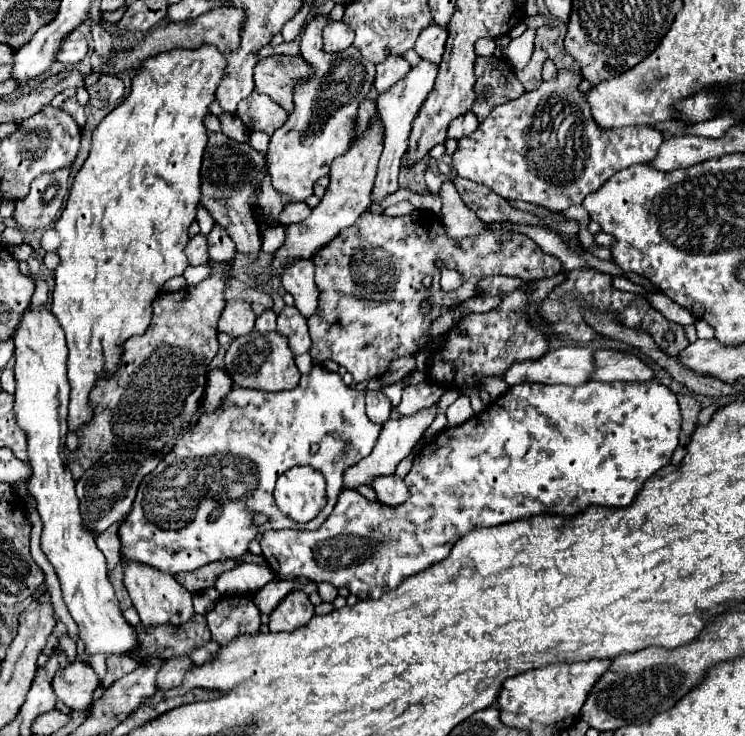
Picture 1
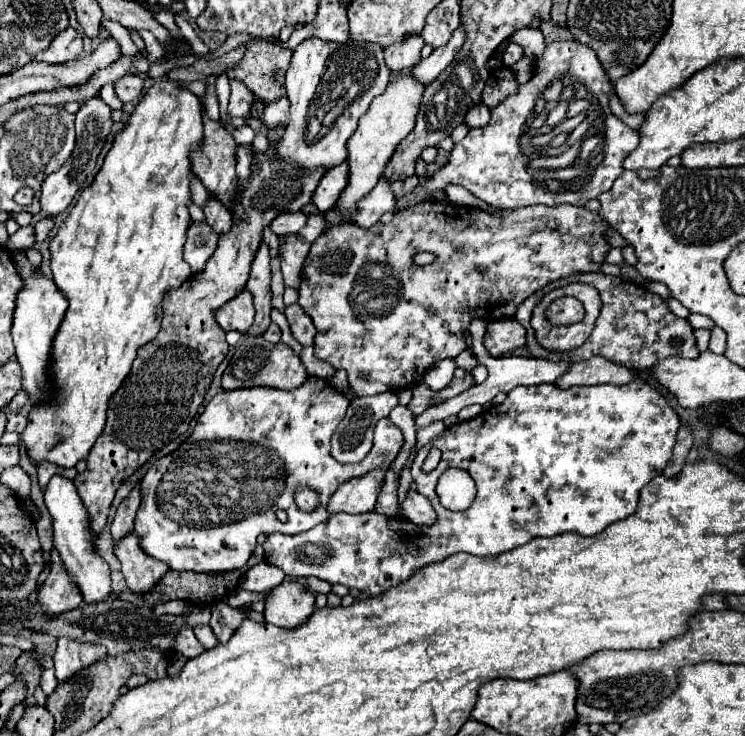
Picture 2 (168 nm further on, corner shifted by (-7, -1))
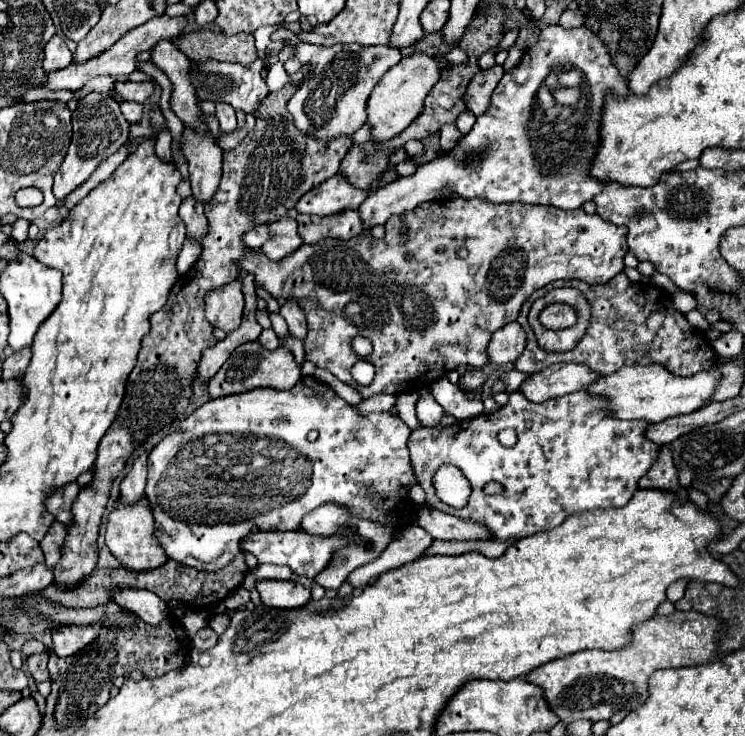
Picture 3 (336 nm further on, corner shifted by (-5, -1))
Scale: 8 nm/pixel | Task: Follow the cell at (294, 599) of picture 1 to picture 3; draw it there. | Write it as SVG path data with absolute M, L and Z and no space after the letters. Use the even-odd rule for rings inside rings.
M259 580L257 592L271 608L299 608L311 598L311 592L295 580Z

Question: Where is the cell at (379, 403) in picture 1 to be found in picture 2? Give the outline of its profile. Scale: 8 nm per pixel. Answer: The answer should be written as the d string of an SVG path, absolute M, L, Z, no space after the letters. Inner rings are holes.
M385 392L385 394L373 394L373 396L361 396L355 398L347 410L347 416L341 420L337 432L333 434L331 440L331 456L337 462L343 464L357 464L361 462L369 450L371 450L371 442L373 442L373 428L377 426L377 422L381 418L387 418L389 412L399 404L395 392Z

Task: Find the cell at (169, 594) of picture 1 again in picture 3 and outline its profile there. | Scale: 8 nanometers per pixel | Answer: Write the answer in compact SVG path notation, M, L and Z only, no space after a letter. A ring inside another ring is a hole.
M145 496L131 504L123 504L119 500L113 504L113 510L109 512L107 518L105 542L113 552L113 556L119 560L119 564L127 570L137 570L137 572L153 570L157 566L163 566L163 562L167 562L163 546L159 546L159 542L155 540L155 520L151 514L151 504Z

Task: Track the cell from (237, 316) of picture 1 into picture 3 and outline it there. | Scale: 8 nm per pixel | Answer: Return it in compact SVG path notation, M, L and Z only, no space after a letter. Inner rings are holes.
M239 280L205 294L205 316L211 322L211 326L231 332L239 326L241 314L243 314L243 294Z

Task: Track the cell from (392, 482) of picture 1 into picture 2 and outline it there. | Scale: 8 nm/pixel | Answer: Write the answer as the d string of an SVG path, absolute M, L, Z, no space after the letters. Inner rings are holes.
M409 490L405 502L401 504L401 514L415 524L429 524L435 518L431 502L415 490Z

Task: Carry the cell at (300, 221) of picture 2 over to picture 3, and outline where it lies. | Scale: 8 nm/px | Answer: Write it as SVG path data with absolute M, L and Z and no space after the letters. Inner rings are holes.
M255 226L251 232L247 232L247 236L243 238L247 242L247 248L261 248L263 242L267 240L267 226Z

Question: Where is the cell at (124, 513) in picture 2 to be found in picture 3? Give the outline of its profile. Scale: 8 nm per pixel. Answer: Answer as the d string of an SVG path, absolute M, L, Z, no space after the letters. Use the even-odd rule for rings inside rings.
M143 452L143 454L139 454L139 458L133 460L129 472L125 474L125 478L121 482L121 500L135 502L137 498L143 496L145 480L147 480L147 456L149 456L149 452Z

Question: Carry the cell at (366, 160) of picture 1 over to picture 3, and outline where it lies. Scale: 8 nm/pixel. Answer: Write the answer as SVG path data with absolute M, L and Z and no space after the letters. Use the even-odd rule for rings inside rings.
M415 52L403 58L393 68L389 68L381 78L381 82L371 92L367 104L367 122L373 126L371 140L383 142L401 134L419 116L419 110L423 110L423 100L429 94L429 90L439 82L439 76L441 76L441 68L437 64L437 58L423 52Z

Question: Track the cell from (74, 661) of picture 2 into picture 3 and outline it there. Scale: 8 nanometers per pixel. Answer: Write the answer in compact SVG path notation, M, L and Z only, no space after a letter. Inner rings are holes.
M65 624L53 630L53 652L59 656L75 654L75 650L81 650L87 646L87 642L93 642L101 630L101 624Z

